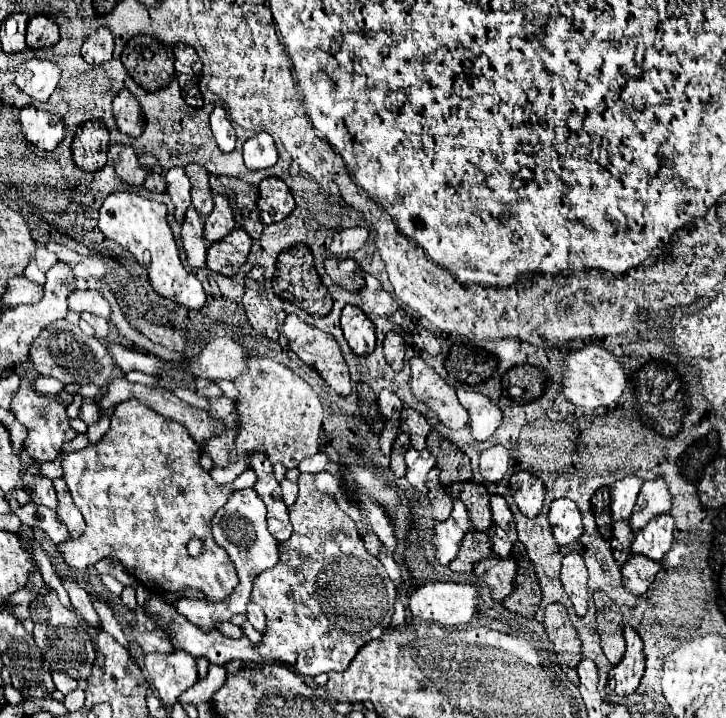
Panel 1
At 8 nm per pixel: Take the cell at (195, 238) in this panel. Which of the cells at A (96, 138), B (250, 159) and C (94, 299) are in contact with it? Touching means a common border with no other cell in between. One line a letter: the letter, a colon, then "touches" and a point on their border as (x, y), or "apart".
A: apart
B: apart
C: apart

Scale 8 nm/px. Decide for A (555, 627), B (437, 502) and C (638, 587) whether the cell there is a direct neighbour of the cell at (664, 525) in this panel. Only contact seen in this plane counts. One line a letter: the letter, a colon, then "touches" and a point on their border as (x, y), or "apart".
A: apart
B: apart
C: touches (646, 556)

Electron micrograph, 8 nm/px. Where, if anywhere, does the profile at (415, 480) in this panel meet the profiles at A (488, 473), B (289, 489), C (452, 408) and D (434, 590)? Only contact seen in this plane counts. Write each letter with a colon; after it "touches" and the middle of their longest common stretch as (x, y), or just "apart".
A: apart
B: apart
C: apart
D: apart

